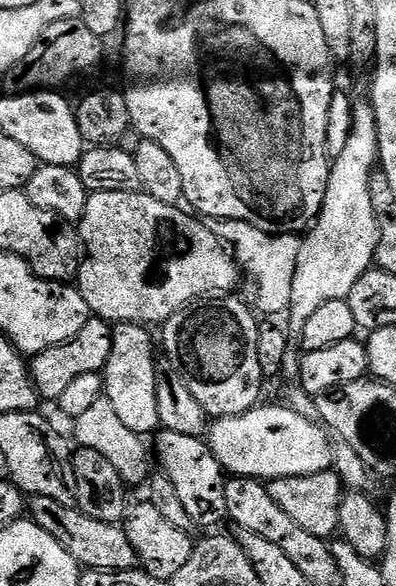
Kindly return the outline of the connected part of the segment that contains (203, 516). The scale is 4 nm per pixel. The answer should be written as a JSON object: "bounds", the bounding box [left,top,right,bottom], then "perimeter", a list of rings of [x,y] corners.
{"bounds":[153,430,227,529],"perimeter":[[[160,430],[153,443],[153,451],[159,454],[162,474],[173,483],[185,510],[192,517],[196,528],[215,529],[219,522],[227,519],[225,509],[225,472],[211,452],[210,442],[200,437],[185,437],[185,433]]]}

